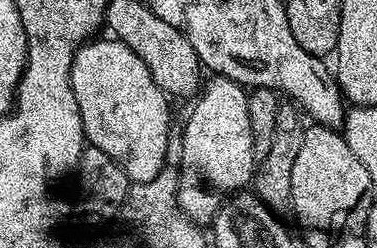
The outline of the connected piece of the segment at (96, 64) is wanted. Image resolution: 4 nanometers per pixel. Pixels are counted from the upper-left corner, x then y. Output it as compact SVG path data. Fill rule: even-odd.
M107 37L84 42L73 60L71 83L73 96L77 96L77 108L81 112L83 137L116 162L132 183L148 182L153 180L153 176L157 176L157 172L161 172L167 162L167 145L173 132L171 110L167 107L169 98L155 83L153 76L149 76L149 68L145 68L141 56L137 56L133 48L114 37Z

